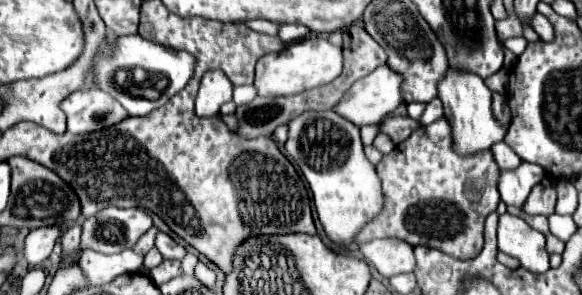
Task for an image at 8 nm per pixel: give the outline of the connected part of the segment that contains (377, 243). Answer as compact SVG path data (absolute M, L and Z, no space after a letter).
M372 239L360 245L360 253L384 277L408 273L416 265L412 257L412 245L400 239Z

